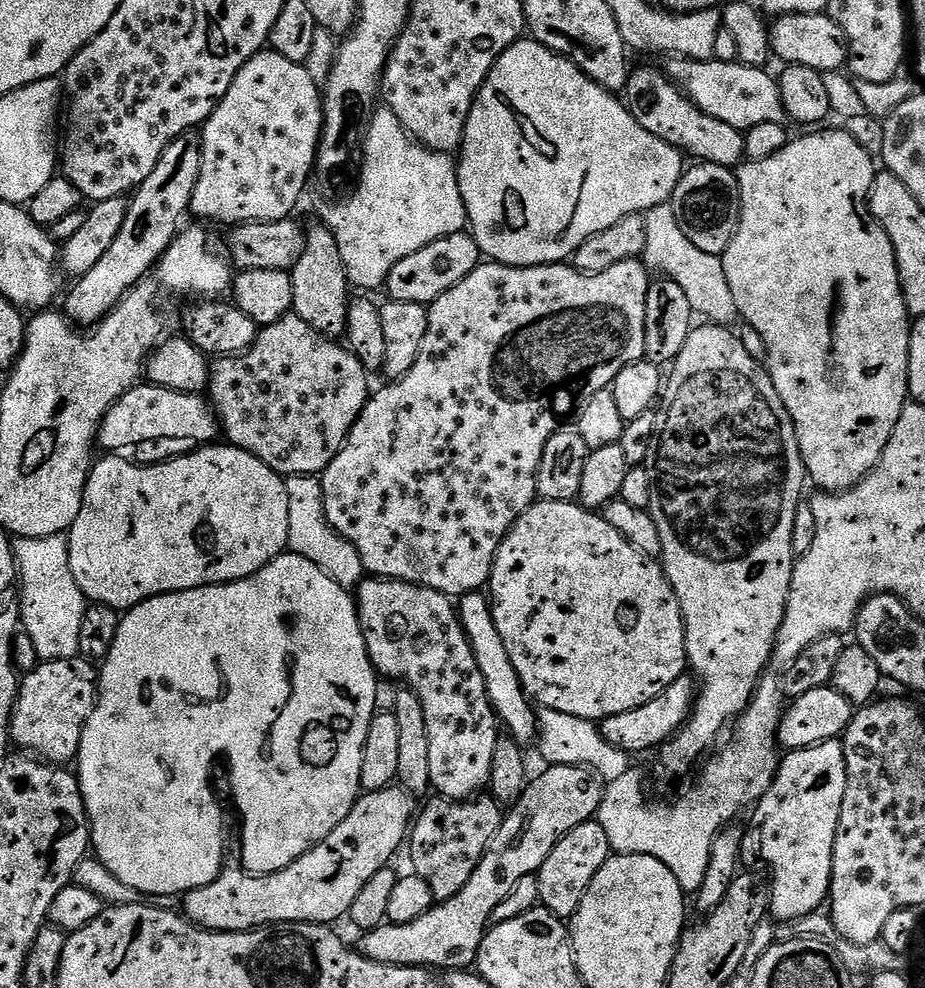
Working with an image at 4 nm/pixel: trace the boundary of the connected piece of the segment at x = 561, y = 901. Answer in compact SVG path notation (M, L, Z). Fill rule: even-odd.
M595 819L588 820L582 826L574 826L574 830L563 836L554 850L550 850L550 858L542 862L540 871L536 873L542 907L565 922L571 921L578 906L582 906L586 890L590 890L590 882L594 882L594 874L602 870L611 855L610 841Z

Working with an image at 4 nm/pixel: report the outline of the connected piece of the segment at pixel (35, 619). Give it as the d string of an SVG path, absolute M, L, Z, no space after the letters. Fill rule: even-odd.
M61 534L46 538L20 538L15 541L16 571L20 590L20 622L22 632L32 639L32 648L41 661L75 660L80 656L78 634L86 597L74 582L70 570L68 537Z

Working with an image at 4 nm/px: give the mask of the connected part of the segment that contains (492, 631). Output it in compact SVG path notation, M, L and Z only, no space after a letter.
M483 591L459 597L458 615L466 638L474 650L478 670L482 670L488 701L492 703L492 709L496 712L499 723L506 729L507 735L516 740L519 745L528 746L528 743L531 740L533 743L538 736L538 712L524 692L522 682L514 670L514 662L510 662L510 654L506 654L506 642L502 642L502 634L498 634L498 626L494 626L489 597Z

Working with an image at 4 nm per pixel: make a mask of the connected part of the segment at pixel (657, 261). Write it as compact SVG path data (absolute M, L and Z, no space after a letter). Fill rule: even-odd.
M671 203L654 206L644 216L646 222L646 250L643 254L644 267L652 274L663 274L667 279L678 282L678 287L686 293L693 313L705 321L721 326L732 326L737 323L740 311L734 302L734 294L730 294L730 282L726 282L726 270L723 259L714 254L706 254L706 250L698 250L686 234L682 234L682 226L678 226L678 218L674 214Z

